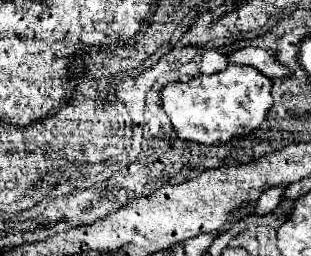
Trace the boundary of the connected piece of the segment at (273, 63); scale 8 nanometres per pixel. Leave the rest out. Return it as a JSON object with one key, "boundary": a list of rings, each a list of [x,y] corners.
{"boundary":[[[246,46],[234,54],[228,56],[230,64],[244,64],[244,66],[252,66],[258,72],[262,72],[268,78],[286,78],[290,72],[284,64],[280,64],[268,50],[264,48],[252,48]]]}

